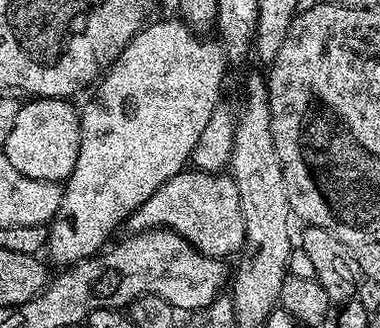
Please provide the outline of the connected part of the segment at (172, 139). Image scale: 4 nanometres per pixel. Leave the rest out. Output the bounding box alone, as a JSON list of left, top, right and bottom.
[46,17,230,265]

